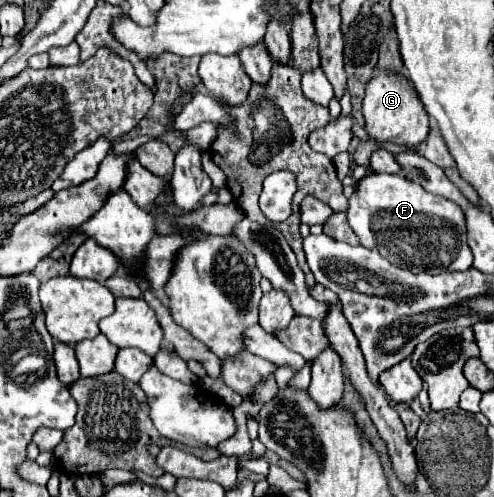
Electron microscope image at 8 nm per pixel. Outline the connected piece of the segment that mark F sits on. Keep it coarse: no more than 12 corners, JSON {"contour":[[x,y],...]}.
{"contour":[[387,150],[347,208],[361,246],[413,274],[463,272],[461,208]]}

